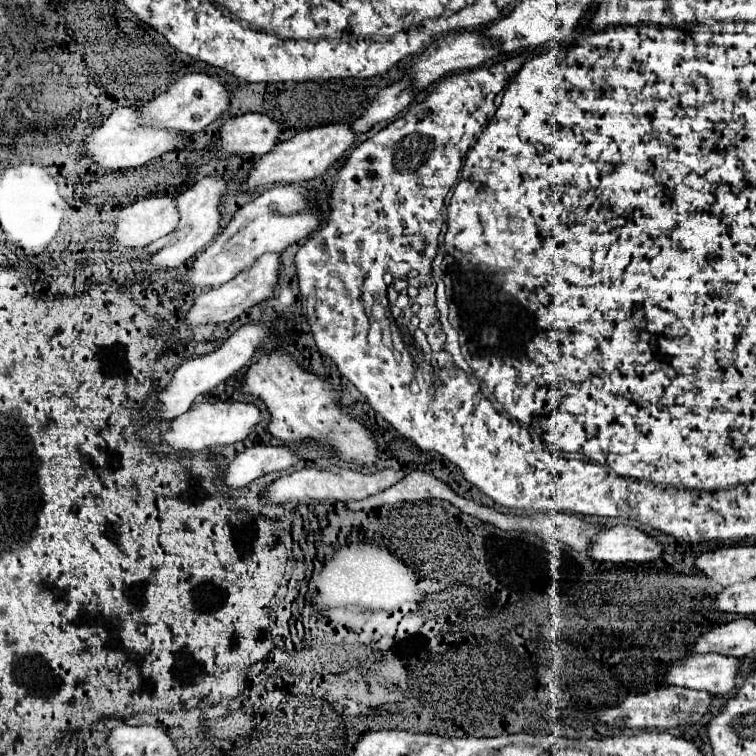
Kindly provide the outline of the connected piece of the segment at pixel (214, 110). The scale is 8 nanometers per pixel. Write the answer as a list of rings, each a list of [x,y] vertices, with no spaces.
[[[187,73],[179,77],[165,93],[143,105],[141,121],[151,123],[165,129],[179,129],[185,133],[199,133],[205,127],[221,121],[225,113],[231,109],[229,91],[207,73]]]

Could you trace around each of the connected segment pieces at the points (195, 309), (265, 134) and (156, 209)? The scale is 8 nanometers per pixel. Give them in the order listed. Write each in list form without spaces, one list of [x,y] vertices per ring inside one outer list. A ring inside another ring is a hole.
[[[265,253],[253,269],[247,269],[245,273],[239,273],[235,279],[223,283],[221,287],[209,289],[207,293],[199,295],[195,299],[195,305],[187,313],[187,323],[189,325],[203,325],[203,323],[223,323],[223,321],[233,321],[245,315],[253,305],[259,305],[265,299],[271,299],[275,295],[277,283],[279,283],[279,269],[281,269],[281,255],[279,253]]]
[[[247,113],[231,117],[217,131],[217,149],[231,155],[265,155],[279,143],[281,133],[281,125],[269,115]]]
[[[157,195],[135,201],[119,211],[115,243],[123,247],[145,247],[177,227],[179,211],[175,197]]]

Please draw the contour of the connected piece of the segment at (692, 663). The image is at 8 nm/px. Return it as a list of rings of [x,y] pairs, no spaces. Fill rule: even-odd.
[[[705,653],[673,663],[665,677],[665,683],[701,689],[717,695],[729,695],[735,691],[735,679],[741,673],[741,659],[721,653]]]

